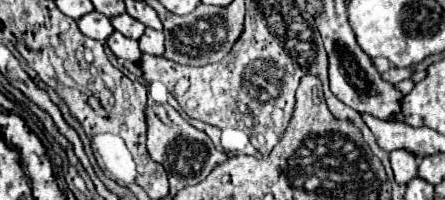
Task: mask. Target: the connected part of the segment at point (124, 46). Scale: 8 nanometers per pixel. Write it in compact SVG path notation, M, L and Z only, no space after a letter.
M113 33L109 39L107 39L107 45L109 49L115 53L115 57L123 59L123 61L139 61L141 59L141 49L139 49L139 43L133 41L133 39L127 39L125 35L121 33Z

